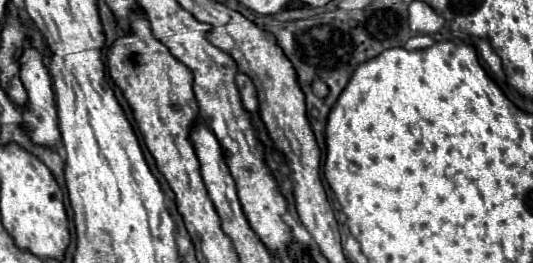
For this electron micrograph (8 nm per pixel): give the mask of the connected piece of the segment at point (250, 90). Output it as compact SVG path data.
M238 73L238 75L236 75L236 87L238 87L238 91L240 91L240 99L242 99L244 109L250 111L250 113L254 113L254 111L258 109L258 99L256 99L256 87L254 87L254 83L250 81L250 77Z

